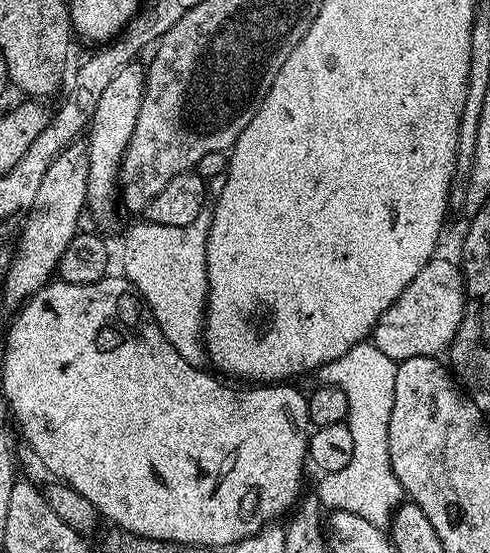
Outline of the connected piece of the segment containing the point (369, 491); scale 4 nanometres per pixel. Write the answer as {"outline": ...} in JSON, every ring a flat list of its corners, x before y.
{"outline":[[372,342,351,346,347,354,327,362,319,370,319,376,326,384,337,384,347,394,349,407,348,426,355,450,351,462,338,472,327,472,320,477,321,485,315,495,321,501,322,509,359,514,376,528,384,529,393,518,393,512,402,503,403,493,399,478,395,478,389,453,389,427,391,406,395,406,395,374,398,363]]}

